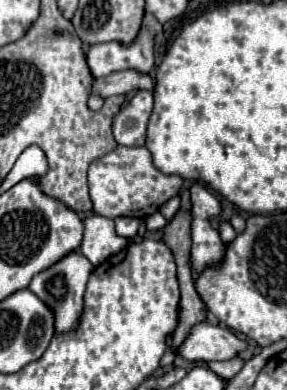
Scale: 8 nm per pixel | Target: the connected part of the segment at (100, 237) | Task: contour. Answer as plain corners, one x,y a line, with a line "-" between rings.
93,214
93,216
87,216
83,222
85,222
85,234
79,250
83,252
83,256
87,256
87,260
93,266
99,266
103,260
111,258
113,254
127,247
127,238
116,234
112,219

